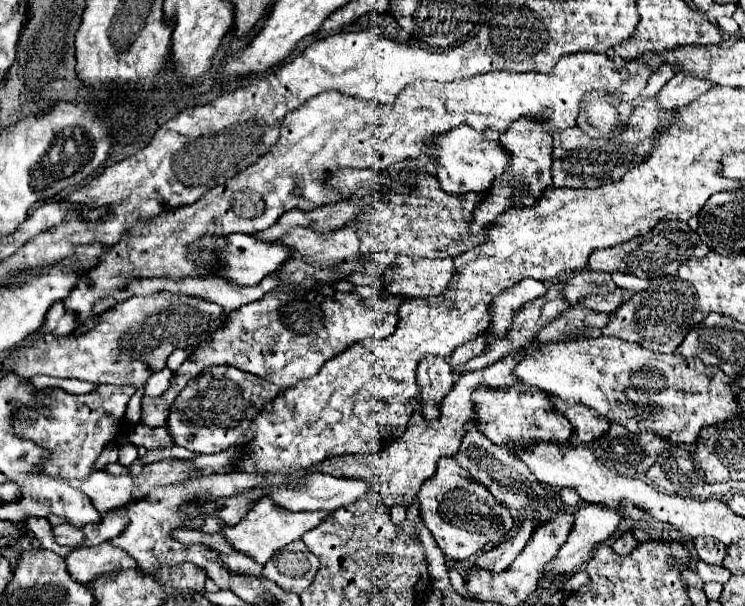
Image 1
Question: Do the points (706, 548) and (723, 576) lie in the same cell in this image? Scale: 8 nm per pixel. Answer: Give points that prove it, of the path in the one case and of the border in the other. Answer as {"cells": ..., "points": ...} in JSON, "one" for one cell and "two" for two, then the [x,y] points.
{"cells":"two","points":[[697,559],[701,559],[703,562],[709,564],[722,565]]}

